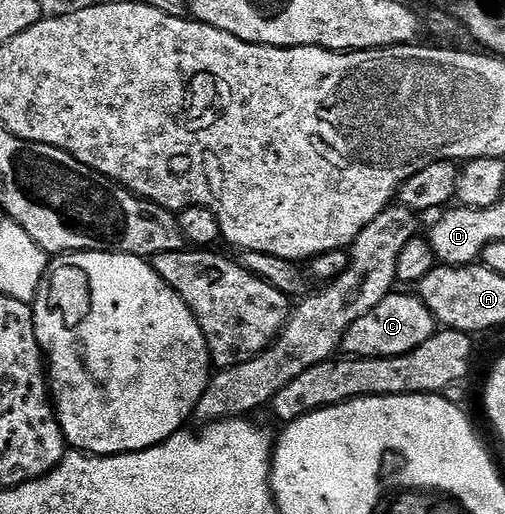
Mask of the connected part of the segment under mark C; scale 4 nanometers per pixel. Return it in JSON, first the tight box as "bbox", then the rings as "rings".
{"bbox":[340,290,439,357],"rings":[[[394,290],[375,306],[359,322],[352,324],[345,337],[341,339],[340,351],[346,357],[350,356],[402,356],[415,346],[423,346],[427,338],[431,338],[433,333],[438,331],[439,325],[436,318],[427,310],[427,306],[421,301],[420,296]]]}

